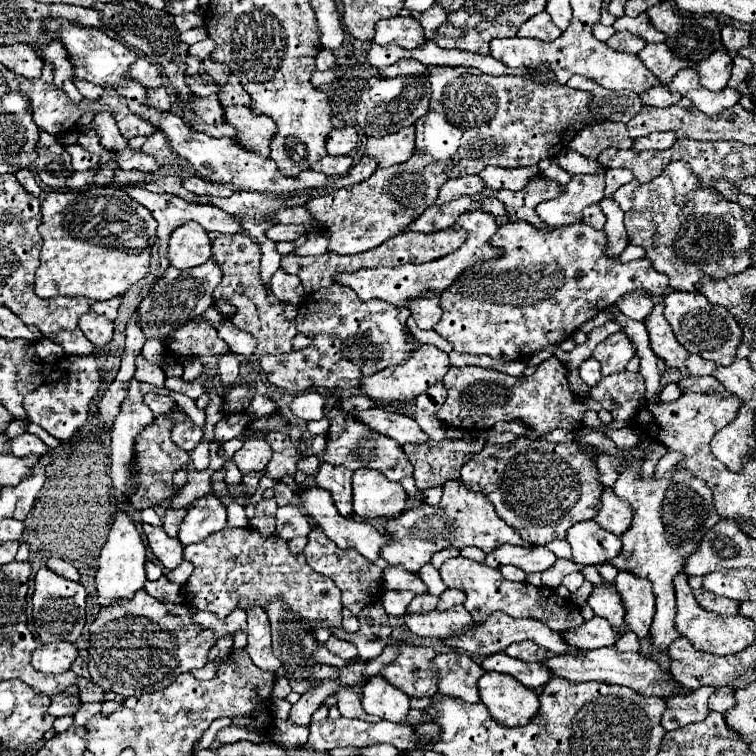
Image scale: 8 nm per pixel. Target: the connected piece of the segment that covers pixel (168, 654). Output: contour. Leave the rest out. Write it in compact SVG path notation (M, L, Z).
M138 590L134 598L122 600L122 604L112 604L110 608L100 608L96 620L90 626L90 646L88 646L88 672L92 682L102 690L110 690L124 698L142 696L146 692L160 692L168 684L174 682L176 676L190 672L194 668L202 668L208 662L208 652L216 644L216 636L210 628L194 624L194 608L186 604L164 604L146 594L146 590Z

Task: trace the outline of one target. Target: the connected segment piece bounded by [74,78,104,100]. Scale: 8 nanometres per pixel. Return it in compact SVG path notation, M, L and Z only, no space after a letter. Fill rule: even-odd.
M76 78L74 84L76 84L76 88L80 90L80 94L82 94L84 98L88 98L88 100L98 100L98 96L102 96L102 92L104 92L102 86L96 86L96 84L88 82L88 80L78 80L78 78Z

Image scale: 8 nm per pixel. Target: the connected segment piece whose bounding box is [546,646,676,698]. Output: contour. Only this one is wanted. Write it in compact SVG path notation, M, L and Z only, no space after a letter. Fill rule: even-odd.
M614 646L610 648L598 648L590 652L582 652L582 656L552 656L546 660L548 668L566 680L572 682L586 682L586 680L596 680L596 682L606 682L606 684L616 684L616 686L630 686L642 696L660 696L668 698L674 696L674 684L672 676L668 672L662 672L658 664L652 660L644 658L638 652L616 652Z

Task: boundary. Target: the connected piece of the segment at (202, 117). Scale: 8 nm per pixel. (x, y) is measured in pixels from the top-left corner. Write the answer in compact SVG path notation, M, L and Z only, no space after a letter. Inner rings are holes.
M212 94L208 98L198 98L194 104L184 104L182 100L178 102L184 110L184 120L198 132L204 132L214 138L238 140L234 128L230 128L230 124L226 124L224 120L224 108L218 102L218 94Z

